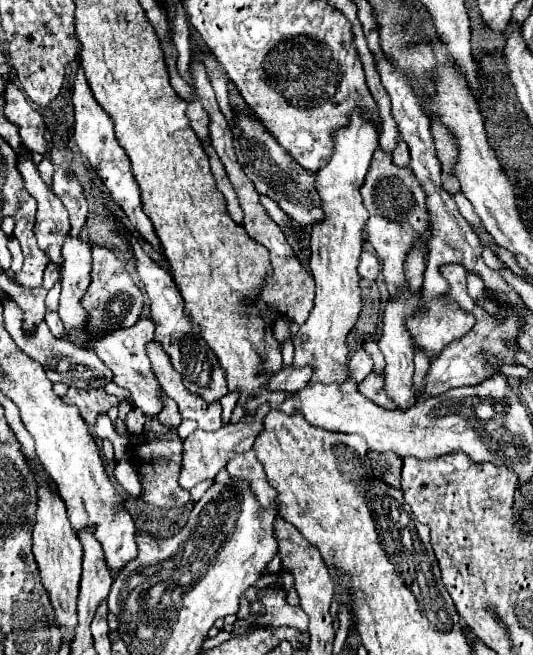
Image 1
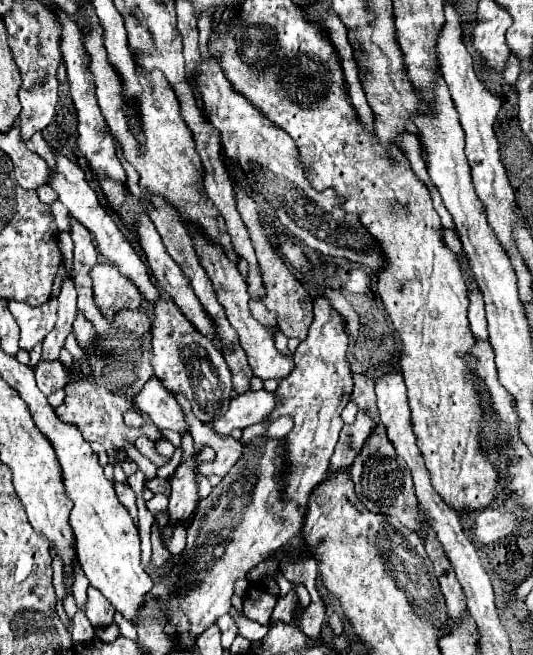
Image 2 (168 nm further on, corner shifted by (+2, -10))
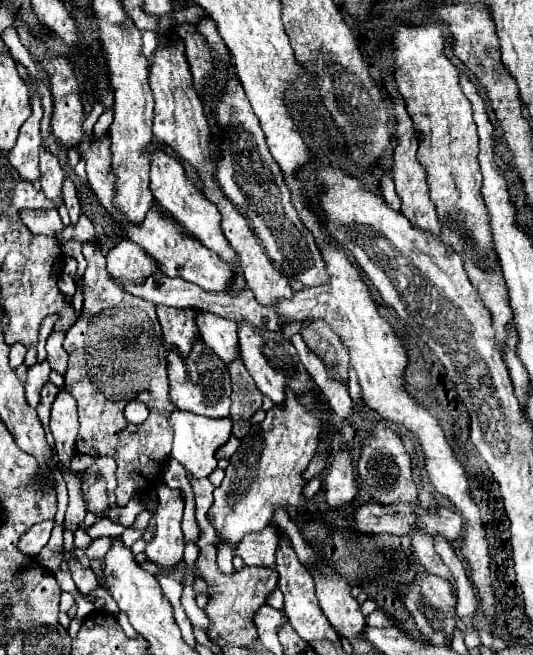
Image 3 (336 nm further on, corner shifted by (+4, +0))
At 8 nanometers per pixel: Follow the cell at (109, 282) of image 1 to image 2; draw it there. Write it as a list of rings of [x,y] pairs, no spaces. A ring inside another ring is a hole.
[[[96,263],[90,269],[94,303],[104,319],[114,319],[122,309],[138,309],[142,297],[130,279],[110,263]]]

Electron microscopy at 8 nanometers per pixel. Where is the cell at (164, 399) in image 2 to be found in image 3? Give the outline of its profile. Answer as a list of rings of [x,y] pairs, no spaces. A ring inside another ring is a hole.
[[[180,409],[172,411],[168,415],[170,425],[174,429],[174,447],[172,447],[172,459],[176,459],[194,479],[208,477],[216,469],[216,449],[224,445],[230,437],[232,423],[230,419],[210,419],[210,417],[196,417],[192,413],[184,413]]]

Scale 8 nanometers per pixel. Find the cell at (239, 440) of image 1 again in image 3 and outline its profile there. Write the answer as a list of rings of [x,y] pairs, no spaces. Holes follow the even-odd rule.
[[[160,485],[156,493],[160,501],[158,511],[154,513],[156,537],[146,545],[144,555],[162,569],[160,575],[168,575],[168,571],[176,567],[184,555],[184,537],[180,529],[184,499],[180,489],[170,489],[166,485]]]

